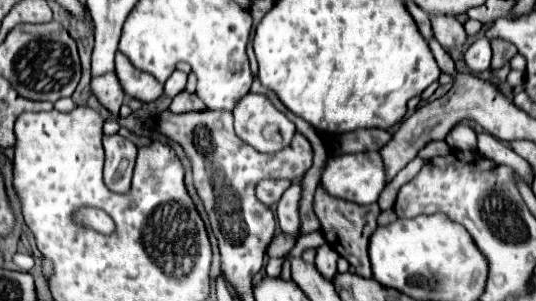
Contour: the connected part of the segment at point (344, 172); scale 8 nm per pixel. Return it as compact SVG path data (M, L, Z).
M361 152L361 154L343 154L327 160L327 166L321 176L323 188L331 196L339 196L343 200L355 202L355 204L375 204L379 200L379 194L387 186L387 172L385 164L381 160L379 152Z

